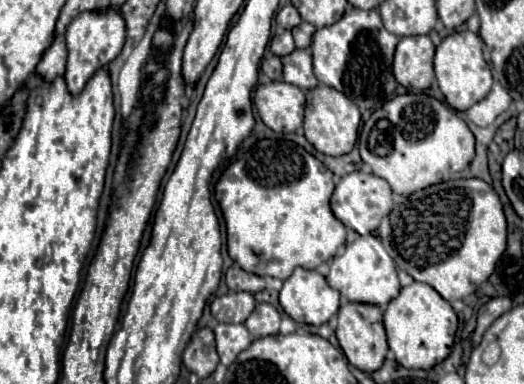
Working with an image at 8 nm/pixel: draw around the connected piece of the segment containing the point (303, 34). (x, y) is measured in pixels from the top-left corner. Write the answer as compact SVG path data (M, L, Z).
M302 22L300 26L296 26L296 28L292 30L292 36L294 36L294 40L296 40L296 48L306 50L306 48L312 44L312 34L314 34L314 32L316 32L314 24Z

